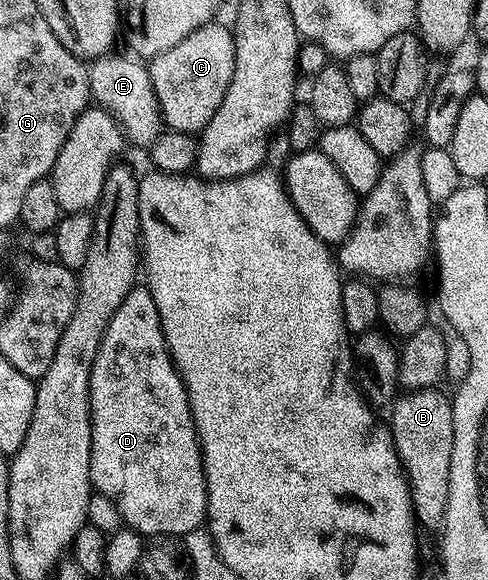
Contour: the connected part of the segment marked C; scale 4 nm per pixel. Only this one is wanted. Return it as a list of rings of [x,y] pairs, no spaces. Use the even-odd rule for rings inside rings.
[[[219,21],[207,22],[202,28],[190,32],[186,40],[174,44],[147,63],[148,75],[154,84],[154,96],[158,96],[160,114],[169,130],[186,132],[196,136],[210,124],[230,80],[234,76],[236,39],[233,31],[219,26]]]

